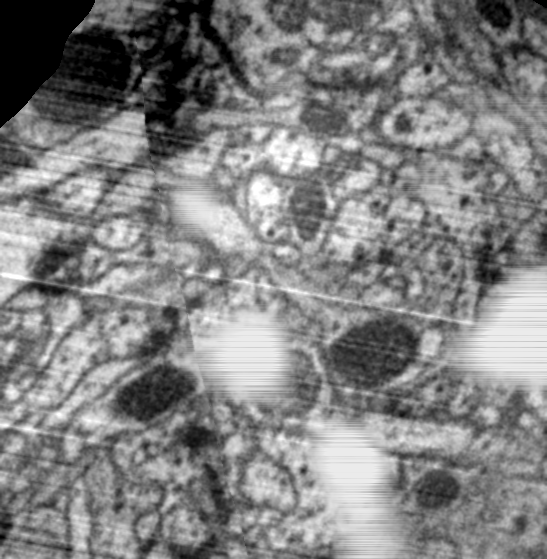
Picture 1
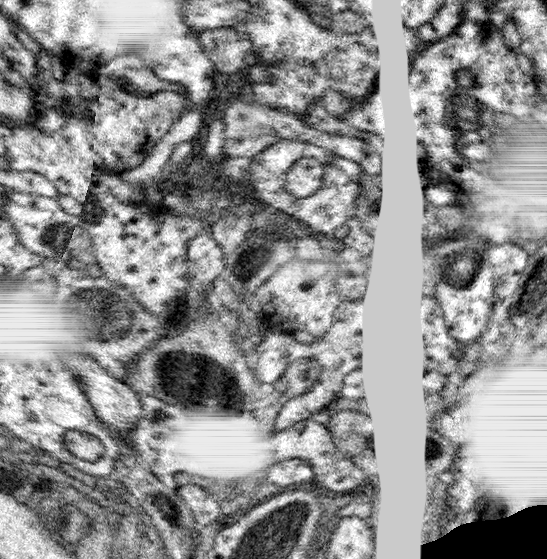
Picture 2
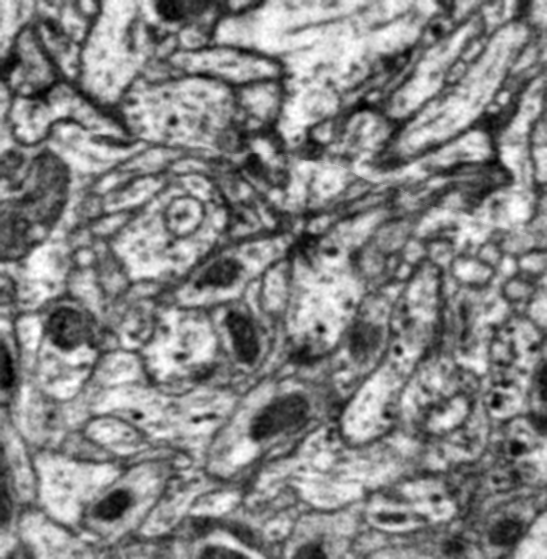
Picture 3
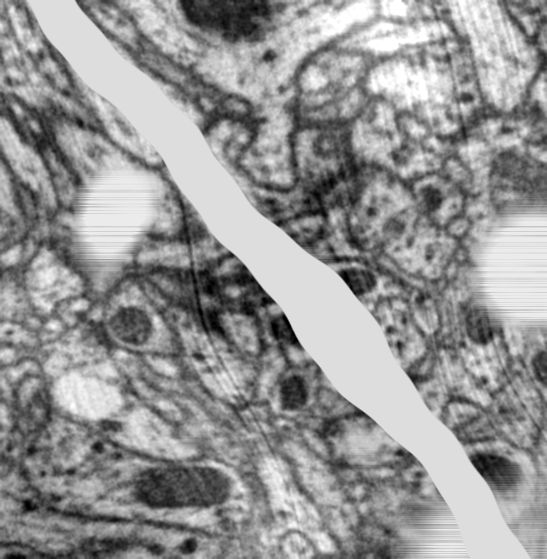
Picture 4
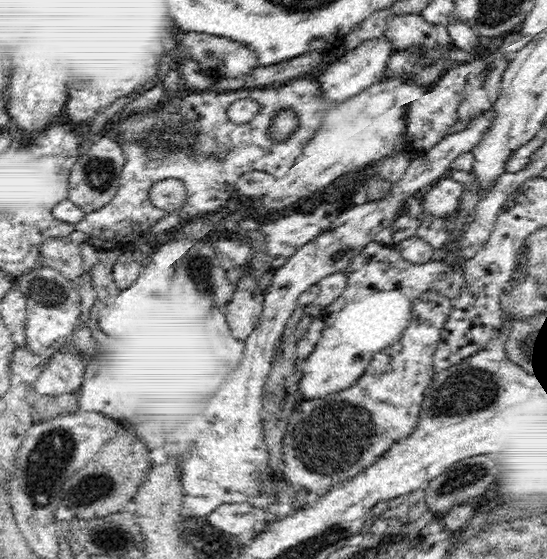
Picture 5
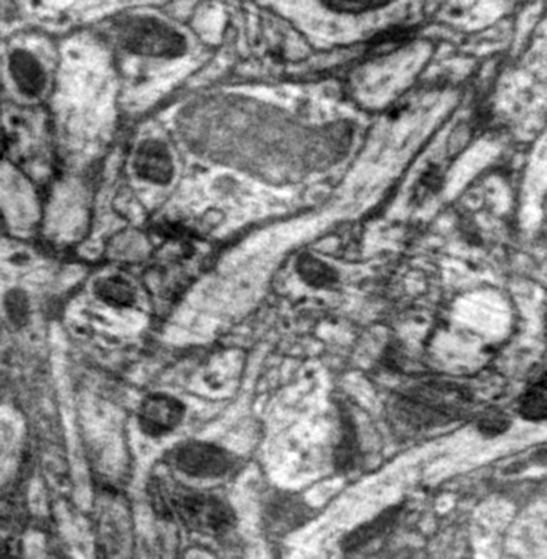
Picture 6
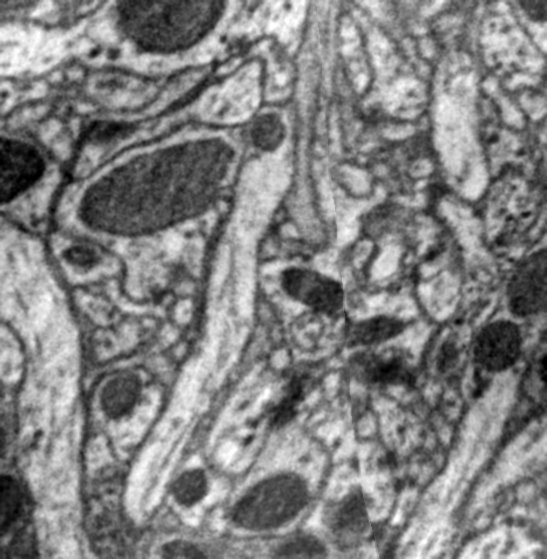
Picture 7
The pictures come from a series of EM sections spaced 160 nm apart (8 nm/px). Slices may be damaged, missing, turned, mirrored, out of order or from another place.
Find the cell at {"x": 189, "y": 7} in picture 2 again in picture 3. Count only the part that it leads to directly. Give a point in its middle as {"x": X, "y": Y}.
{"x": 235, "y": 68}

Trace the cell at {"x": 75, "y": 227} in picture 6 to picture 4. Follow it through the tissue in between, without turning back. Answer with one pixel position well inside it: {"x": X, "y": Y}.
{"x": 506, "y": 62}

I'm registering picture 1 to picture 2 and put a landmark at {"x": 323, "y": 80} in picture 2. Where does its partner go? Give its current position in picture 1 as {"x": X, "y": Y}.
{"x": 199, "y": 87}

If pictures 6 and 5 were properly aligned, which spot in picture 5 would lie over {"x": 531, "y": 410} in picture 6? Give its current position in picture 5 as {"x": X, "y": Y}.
{"x": 434, "y": 420}

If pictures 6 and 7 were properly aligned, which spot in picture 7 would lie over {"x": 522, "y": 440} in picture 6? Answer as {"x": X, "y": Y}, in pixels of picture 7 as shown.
{"x": 533, "y": 348}

